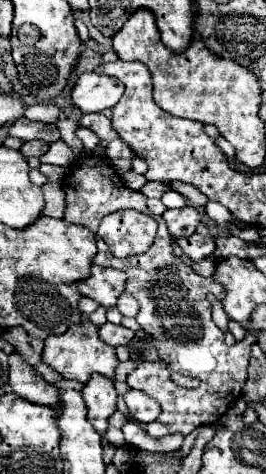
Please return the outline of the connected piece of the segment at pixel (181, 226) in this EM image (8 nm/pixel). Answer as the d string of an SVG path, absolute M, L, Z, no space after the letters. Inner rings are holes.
M186 205L182 209L166 209L162 215L168 223L168 231L174 237L188 237L196 231L198 223L200 223L200 213L192 207Z

